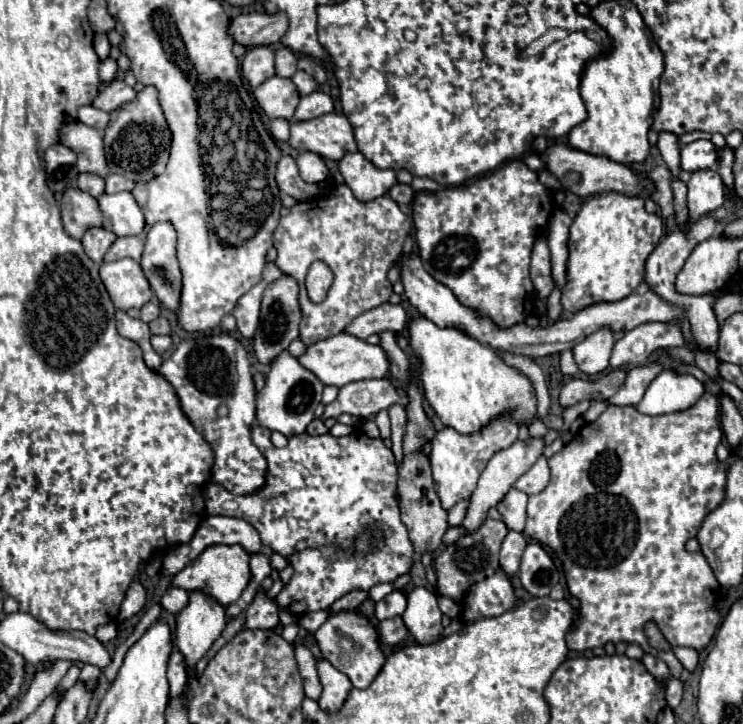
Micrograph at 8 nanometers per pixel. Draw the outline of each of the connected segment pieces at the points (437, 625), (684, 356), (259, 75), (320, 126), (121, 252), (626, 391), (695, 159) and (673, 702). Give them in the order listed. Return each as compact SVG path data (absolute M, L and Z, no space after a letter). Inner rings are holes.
M416 587L408 595L408 607L402 615L406 627L416 643L430 645L442 639L442 611L438 609L436 595L424 587Z
M418 255L400 259L402 265L402 283L404 283L404 293L408 297L408 301L420 311L422 317L430 319L434 325L444 327L444 329L458 329L462 333L466 333L468 337L490 345L498 351L506 351L506 353L514 353L514 355L524 355L530 359L536 357L544 357L544 355L552 355L552 353L562 353L566 349L572 349L574 345L578 345L584 337L588 337L590 333L594 333L596 329L608 325L612 327L612 331L630 331L642 323L650 323L650 321L662 321L662 323L672 323L672 325L682 325L682 335L684 335L684 345L682 347L672 347L668 349L668 355L674 357L676 361L682 361L686 365L694 365L696 359L696 341L692 337L690 331L690 321L688 315L682 307L672 305L668 301L664 301L662 297L658 297L654 291L648 291L644 295L638 293L630 293L628 297L620 299L620 301L612 301L612 303L594 303L578 313L574 313L568 319L558 319L554 323L550 323L548 327L528 327L526 323L516 323L512 327L498 327L490 317L480 315L478 311L464 307L454 293L438 283L432 275L426 273L426 269L422 267L422 261L418 259Z
M254 47L242 59L242 75L252 87L258 87L274 75L274 49Z
M328 113L312 121L292 121L290 141L294 149L312 151L322 159L338 161L348 151L356 151L354 129L344 115Z
M118 237L112 249L108 249L104 261L118 261L124 257L140 261L142 251L144 251L144 241L140 237Z
M652 363L646 367L636 367L627 373L627 378L624 384L620 387L614 397L610 397L608 401L612 405L636 405L646 387L650 385L650 381L662 371L660 363Z
M694 141L680 149L680 167L684 171L702 171L716 165L716 149L710 141Z
M670 678L665 691L667 705L670 708L676 708L682 701L683 686L683 682L678 678Z

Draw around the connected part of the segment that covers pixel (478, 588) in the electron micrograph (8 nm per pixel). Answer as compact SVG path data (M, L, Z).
M498 569L492 577L472 585L462 601L462 615L468 623L482 617L494 617L510 611L514 607L514 591L510 579Z

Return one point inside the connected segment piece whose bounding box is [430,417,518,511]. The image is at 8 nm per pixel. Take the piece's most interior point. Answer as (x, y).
(457, 460)

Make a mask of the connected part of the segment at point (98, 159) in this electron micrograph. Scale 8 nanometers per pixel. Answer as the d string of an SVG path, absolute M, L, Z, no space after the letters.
M80 121L66 123L62 129L60 143L76 151L78 155L76 167L80 173L94 173L98 177L106 177L110 173L106 165L102 135L96 129L88 125L80 125Z

